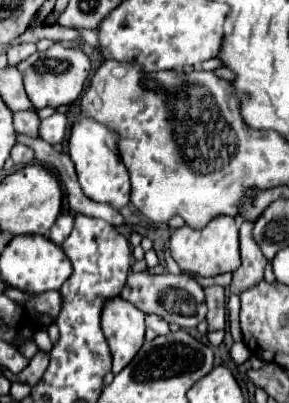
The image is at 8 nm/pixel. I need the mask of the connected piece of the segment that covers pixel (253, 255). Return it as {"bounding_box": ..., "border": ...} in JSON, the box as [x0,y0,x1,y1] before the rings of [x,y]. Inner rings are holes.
{"bounding_box":[230,220,268,294],"border":[[[242,220],[240,222],[240,256],[242,256],[242,266],[234,272],[234,280],[230,284],[230,292],[238,294],[246,284],[254,284],[254,280],[264,278],[264,268],[268,260],[264,258],[260,246],[256,244],[252,236],[254,222],[252,220]]]}

